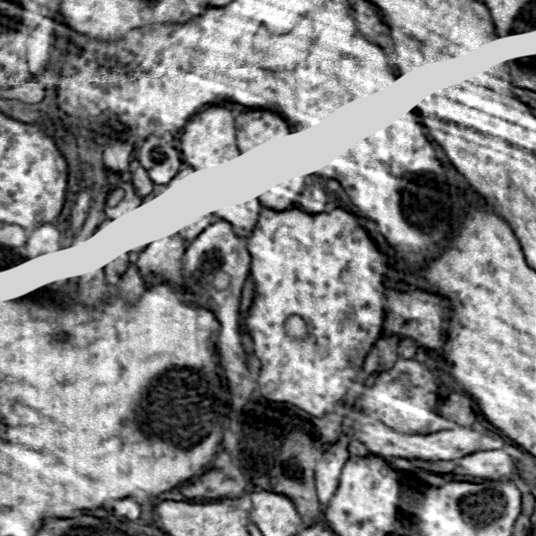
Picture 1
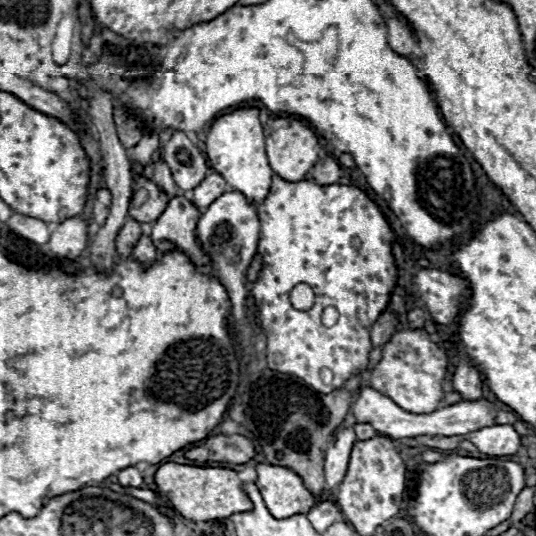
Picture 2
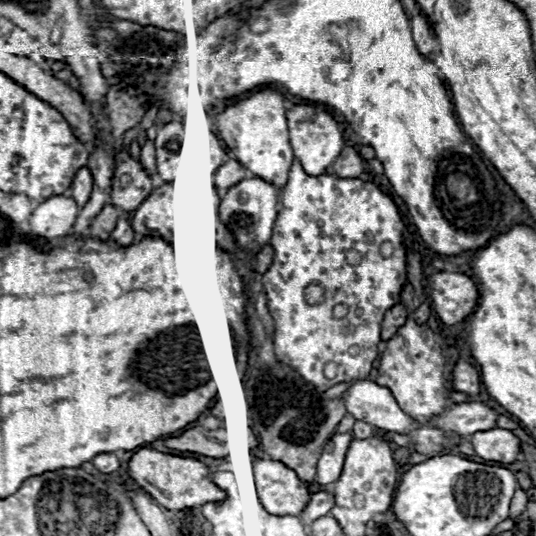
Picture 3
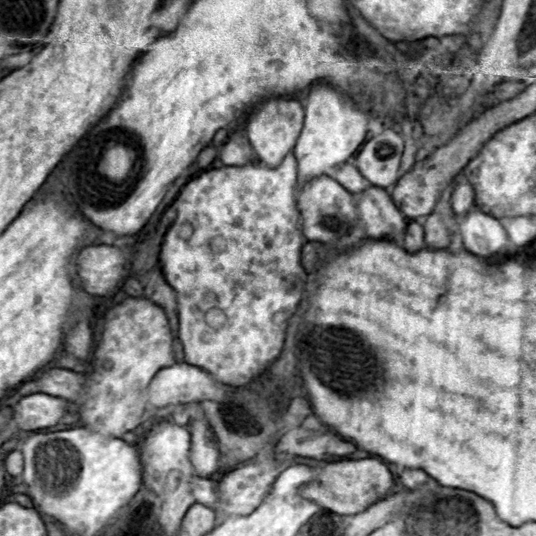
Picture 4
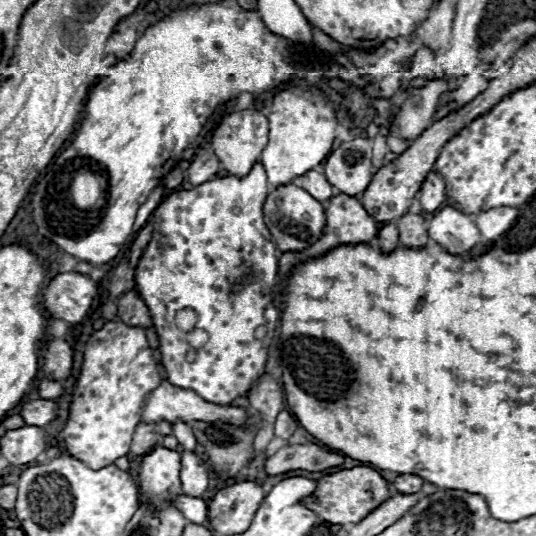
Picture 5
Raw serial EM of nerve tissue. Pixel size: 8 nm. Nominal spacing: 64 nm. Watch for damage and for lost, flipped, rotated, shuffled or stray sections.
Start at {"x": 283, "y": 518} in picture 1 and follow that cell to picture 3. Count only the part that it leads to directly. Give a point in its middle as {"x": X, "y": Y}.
{"x": 281, "y": 492}

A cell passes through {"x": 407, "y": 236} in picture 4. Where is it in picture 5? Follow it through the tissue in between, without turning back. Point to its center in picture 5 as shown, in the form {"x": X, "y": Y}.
{"x": 389, "y": 237}

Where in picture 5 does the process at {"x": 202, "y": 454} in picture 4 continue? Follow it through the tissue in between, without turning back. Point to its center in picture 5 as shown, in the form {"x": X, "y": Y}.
{"x": 195, "y": 479}

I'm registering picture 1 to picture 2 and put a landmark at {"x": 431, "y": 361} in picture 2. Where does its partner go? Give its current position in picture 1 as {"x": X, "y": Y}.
{"x": 424, "y": 387}

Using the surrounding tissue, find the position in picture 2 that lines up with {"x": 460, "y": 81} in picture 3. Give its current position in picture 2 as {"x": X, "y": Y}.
{"x": 448, "y": 80}

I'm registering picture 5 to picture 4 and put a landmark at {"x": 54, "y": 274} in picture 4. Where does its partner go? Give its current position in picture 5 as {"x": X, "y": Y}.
{"x": 33, "y": 306}

